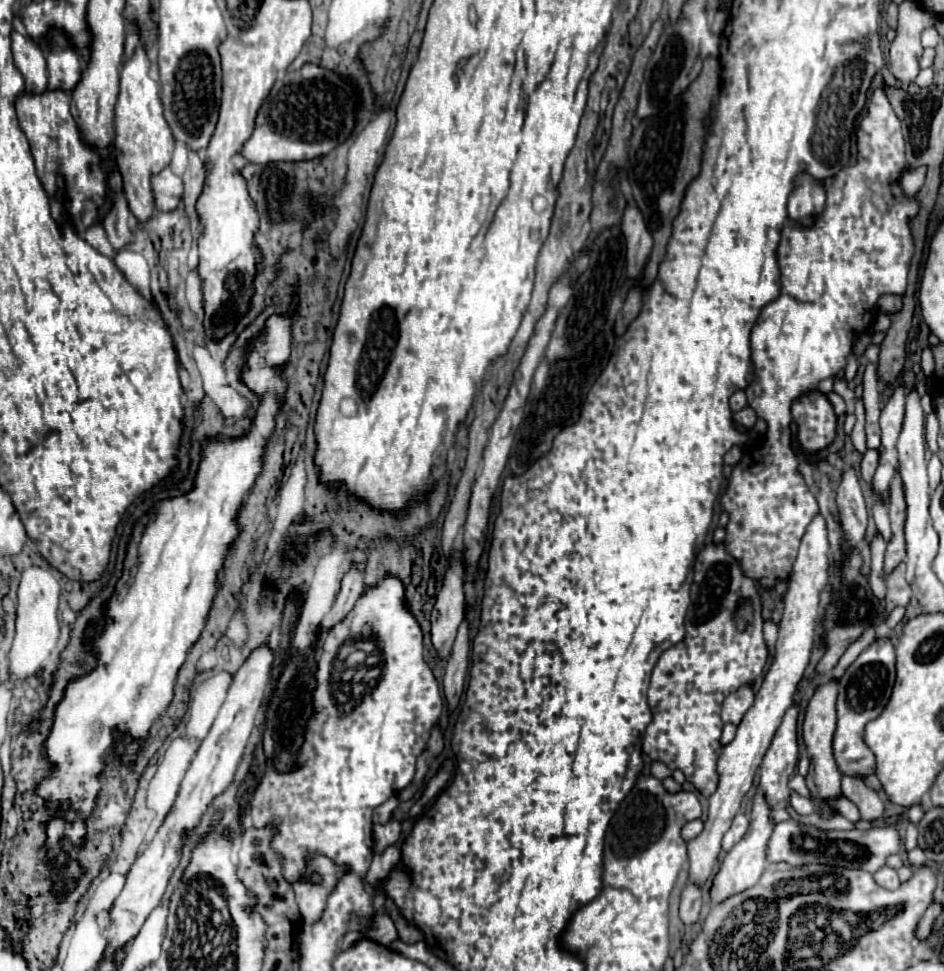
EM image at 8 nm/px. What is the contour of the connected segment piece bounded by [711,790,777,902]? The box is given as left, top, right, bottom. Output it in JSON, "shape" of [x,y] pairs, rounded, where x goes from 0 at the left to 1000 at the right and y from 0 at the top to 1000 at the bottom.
{"shape":[[[804,814],[798,822],[798,832],[796,832],[796,840],[793,840],[791,859],[787,861],[787,865],[783,869],[776,871],[776,875],[770,877],[770,882],[764,890],[764,896],[760,898],[760,902],[755,906],[755,915],[753,915],[755,929],[764,929],[766,925],[772,925],[774,921],[787,919],[787,917],[796,915],[806,904],[806,900],[813,892],[813,869],[815,869],[815,863],[817,863],[817,859],[823,851],[817,842],[817,836],[819,836],[819,830],[813,826],[810,818]]]}

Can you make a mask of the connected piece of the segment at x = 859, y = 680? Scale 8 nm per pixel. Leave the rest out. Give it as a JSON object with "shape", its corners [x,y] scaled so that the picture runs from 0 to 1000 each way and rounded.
{"shape":[[[929,657],[918,669],[914,669],[908,680],[897,688],[889,702],[887,719],[887,752],[882,760],[882,774],[891,797],[901,797],[912,801],[914,797],[927,795],[927,779],[914,764],[914,750],[921,742],[929,739],[938,729],[944,709],[948,702],[948,669],[942,657]]]}

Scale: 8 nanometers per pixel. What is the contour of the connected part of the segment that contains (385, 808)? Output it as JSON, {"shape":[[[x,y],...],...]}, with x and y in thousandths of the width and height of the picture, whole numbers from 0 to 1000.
{"shape":[[[412,822],[410,826],[406,826],[406,830],[399,830],[397,832],[397,838],[395,838],[395,847],[397,849],[410,849],[416,840],[416,836],[421,834],[423,830],[423,824],[421,822]]]}

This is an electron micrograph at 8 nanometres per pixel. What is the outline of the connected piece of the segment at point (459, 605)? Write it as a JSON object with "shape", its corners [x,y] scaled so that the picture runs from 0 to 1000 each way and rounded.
{"shape":[[[478,575],[469,608],[463,614],[457,632],[457,661],[467,680],[474,680],[484,655],[484,647],[493,636],[493,616],[490,616],[490,579]]]}

